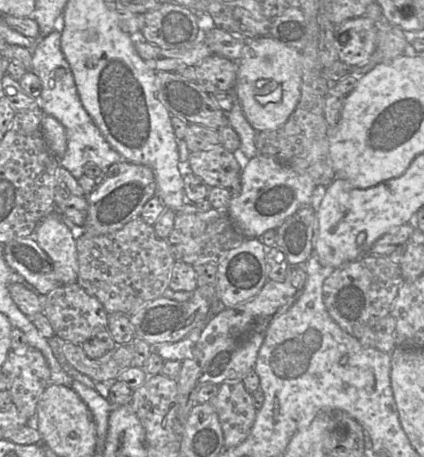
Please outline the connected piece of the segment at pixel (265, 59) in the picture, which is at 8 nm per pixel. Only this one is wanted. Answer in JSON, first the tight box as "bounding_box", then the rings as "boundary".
{"bounding_box":[234,36,302,131],"boundary":[[[271,36],[246,39],[243,55],[237,62],[237,76],[234,96],[240,102],[243,113],[249,124],[257,131],[276,130],[286,123],[295,110],[301,96],[302,54]]]}

